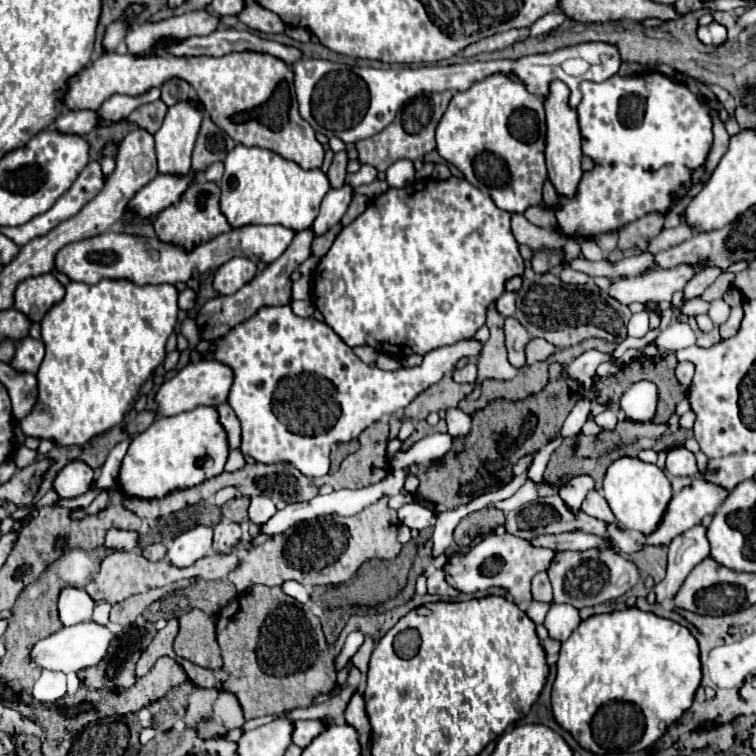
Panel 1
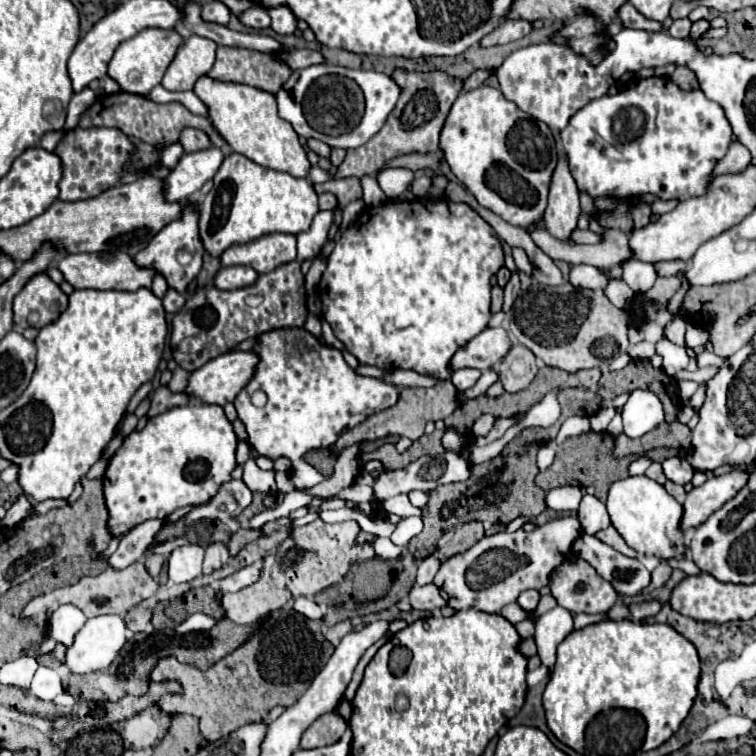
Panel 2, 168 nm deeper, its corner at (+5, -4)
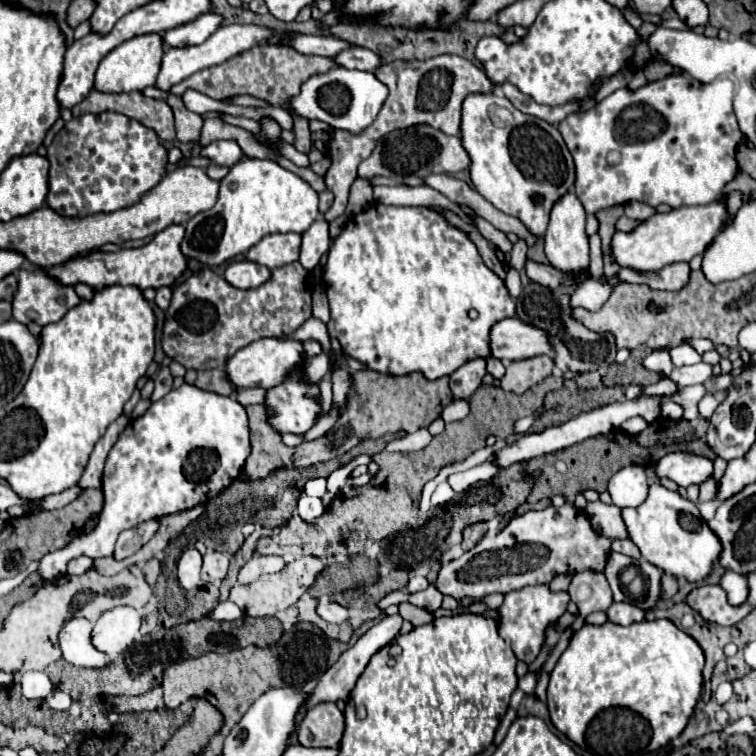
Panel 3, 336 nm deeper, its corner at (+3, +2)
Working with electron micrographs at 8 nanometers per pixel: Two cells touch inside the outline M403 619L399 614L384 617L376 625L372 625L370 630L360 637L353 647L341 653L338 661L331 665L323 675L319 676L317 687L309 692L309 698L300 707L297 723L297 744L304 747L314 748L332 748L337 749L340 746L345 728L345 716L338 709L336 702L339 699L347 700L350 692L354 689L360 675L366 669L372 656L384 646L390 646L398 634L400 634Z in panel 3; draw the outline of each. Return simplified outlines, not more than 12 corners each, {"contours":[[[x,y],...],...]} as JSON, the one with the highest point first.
{"contours":[[[386,616],[319,676],[300,707],[347,700],[372,656],[398,638],[403,619]],[[321,702],[297,726],[297,744],[340,746],[345,716]]]}

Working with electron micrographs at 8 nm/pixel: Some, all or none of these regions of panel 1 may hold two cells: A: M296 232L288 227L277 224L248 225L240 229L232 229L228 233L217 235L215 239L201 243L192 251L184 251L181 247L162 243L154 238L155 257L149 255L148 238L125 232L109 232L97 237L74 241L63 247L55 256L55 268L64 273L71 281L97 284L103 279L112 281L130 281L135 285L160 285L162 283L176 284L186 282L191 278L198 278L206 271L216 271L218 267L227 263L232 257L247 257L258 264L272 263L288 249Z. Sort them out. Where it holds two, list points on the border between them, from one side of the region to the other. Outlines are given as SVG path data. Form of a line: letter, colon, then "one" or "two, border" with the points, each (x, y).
A: one

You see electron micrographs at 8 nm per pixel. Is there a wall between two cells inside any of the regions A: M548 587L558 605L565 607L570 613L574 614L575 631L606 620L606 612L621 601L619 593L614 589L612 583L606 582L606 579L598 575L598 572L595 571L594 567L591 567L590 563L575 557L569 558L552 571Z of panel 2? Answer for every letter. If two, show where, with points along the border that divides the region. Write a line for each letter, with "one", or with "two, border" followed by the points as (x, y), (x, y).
A: two, border (605, 612), (577, 612), (574, 614)

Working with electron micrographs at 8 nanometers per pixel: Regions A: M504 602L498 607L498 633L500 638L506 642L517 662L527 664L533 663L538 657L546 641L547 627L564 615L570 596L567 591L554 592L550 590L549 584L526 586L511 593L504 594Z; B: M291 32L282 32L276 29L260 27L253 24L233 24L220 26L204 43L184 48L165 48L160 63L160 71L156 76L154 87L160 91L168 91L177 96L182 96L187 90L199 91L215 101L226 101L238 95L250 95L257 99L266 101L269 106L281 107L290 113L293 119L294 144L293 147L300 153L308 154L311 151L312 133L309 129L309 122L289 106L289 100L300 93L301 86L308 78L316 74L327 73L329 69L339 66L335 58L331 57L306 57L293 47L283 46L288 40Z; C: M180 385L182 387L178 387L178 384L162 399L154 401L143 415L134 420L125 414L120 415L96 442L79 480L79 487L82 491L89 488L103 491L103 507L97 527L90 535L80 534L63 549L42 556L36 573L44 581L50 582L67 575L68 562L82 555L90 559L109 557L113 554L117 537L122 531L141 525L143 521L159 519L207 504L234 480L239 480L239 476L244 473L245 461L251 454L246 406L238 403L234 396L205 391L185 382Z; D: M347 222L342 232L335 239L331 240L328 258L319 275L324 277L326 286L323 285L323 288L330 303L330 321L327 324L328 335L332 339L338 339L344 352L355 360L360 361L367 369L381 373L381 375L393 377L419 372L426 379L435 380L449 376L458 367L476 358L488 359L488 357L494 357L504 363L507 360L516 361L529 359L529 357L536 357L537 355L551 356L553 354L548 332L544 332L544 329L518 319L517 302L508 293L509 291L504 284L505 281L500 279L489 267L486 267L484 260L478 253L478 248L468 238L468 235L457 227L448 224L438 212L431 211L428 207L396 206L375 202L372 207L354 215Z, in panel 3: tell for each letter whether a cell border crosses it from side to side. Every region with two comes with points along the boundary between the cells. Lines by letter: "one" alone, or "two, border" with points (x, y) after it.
A: one
B: two, border (281, 45), (252, 46), (219, 64), (194, 72), (176, 83), (168, 91)
C: two, border (130, 419), (128, 425), (117, 437), (107, 453), (101, 475), (101, 488)
D: two, border (516, 317), (502, 318), (490, 330), (488, 347), (493, 356)

